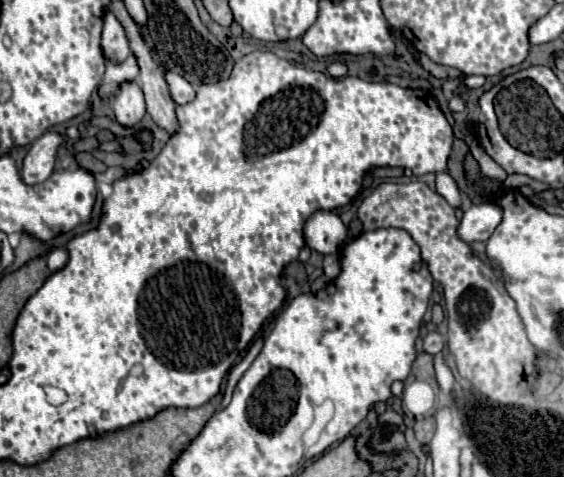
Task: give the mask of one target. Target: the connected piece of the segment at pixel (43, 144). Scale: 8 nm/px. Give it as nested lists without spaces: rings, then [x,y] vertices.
[[[56,132],[42,134],[28,150],[22,164],[22,180],[26,184],[38,184],[50,178],[56,166],[56,150],[62,144],[62,136]]]

